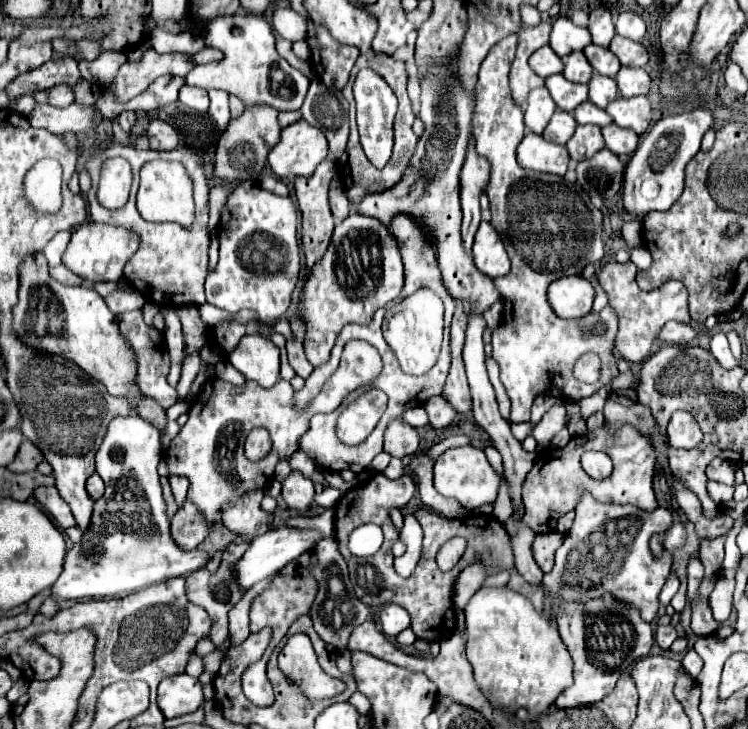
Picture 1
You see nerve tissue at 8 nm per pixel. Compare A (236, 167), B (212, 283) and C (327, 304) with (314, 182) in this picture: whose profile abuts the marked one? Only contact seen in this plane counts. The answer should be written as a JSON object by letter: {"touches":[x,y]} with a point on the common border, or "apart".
{"A":"apart","B":{"touches":[299,236]},"C":{"touches":[325,251]}}

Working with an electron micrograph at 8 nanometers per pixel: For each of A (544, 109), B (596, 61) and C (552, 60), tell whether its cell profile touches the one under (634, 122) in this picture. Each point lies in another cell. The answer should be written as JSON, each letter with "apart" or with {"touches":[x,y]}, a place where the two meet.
{"A":"apart","B":"apart","C":"apart"}

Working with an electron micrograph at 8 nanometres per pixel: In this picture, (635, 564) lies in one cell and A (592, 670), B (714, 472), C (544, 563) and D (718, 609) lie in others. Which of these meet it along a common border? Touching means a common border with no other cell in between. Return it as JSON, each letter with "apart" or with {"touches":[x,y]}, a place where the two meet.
{"A":{"touches":[612,597]},"B":"apart","C":{"touches":[554,555]},"D":"apart"}

